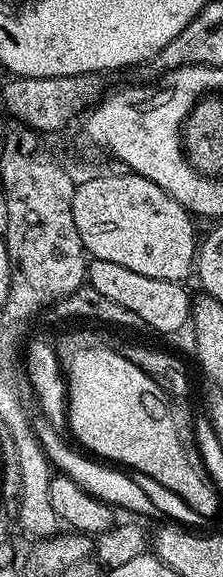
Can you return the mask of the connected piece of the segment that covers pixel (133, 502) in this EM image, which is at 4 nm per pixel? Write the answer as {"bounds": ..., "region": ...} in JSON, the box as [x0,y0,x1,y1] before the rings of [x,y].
{"bounds":[31,413,158,519],"region":[[[41,413],[38,417],[36,414],[36,416],[32,418],[31,428],[33,432],[36,433],[37,442],[41,444],[41,450],[47,455],[50,466],[52,466],[56,472],[66,473],[68,477],[75,479],[75,483],[80,489],[85,490],[85,492],[91,494],[93,497],[99,498],[100,501],[108,501],[110,505],[116,507],[118,510],[130,509],[130,511],[133,512],[130,514],[140,515],[145,519],[148,519],[147,517],[156,518],[158,516],[155,504],[151,503],[146,492],[139,487],[138,483],[132,480],[128,472],[122,471],[112,464],[102,463],[100,460],[86,455],[80,448],[74,447],[72,444],[69,446],[68,443],[61,438],[60,431],[53,426],[53,421],[47,414]]]}

